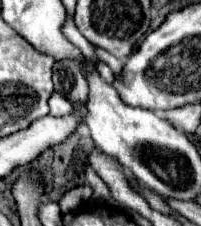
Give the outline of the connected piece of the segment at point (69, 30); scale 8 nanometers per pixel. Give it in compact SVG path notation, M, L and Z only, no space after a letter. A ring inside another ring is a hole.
M67 17L61 32L65 34L65 38L67 38L71 44L75 44L75 46L83 52L83 56L89 56L89 58L97 60L97 58L95 58L95 54L93 54L93 46L91 46L91 42L87 42L87 40L81 36L81 32L77 30L77 26L75 26L75 22L73 20Z

